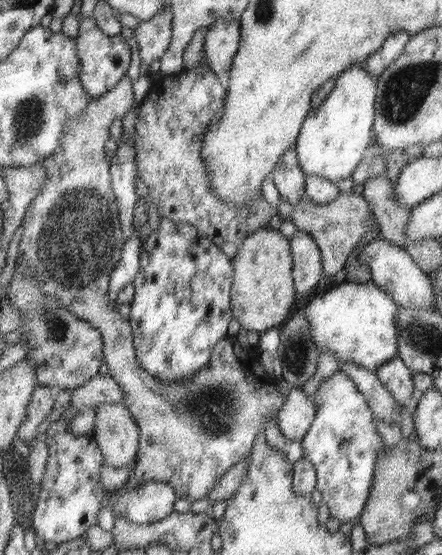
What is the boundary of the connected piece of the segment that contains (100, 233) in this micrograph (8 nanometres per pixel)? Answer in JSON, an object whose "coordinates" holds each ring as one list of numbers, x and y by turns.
{"coordinates":[[126,76,122,81,113,89,110,93,98,98,90,98,89,109,86,110,86,118,80,118,78,122,73,122,72,126,66,126,65,136,61,138,61,145,59,149,56,149,54,154,45,158,41,163,47,170,48,180,44,182,44,188,42,192,38,194,37,198,33,200,27,210,27,215,24,220,24,231,20,240,20,247,17,260,24,263,30,272,30,275,37,278,37,281,41,284,42,290,46,295,54,295,60,298,64,303,64,306,77,314,81,319,85,319,90,323,92,327,98,328,98,331,102,332,102,336,105,341,105,362,109,366,110,374,120,383,125,394,125,400,133,417,137,419,137,423,141,429,141,445,137,454,137,460,134,464,134,477,136,478,138,485,145,485,152,481,168,482,173,485,174,490,177,491,179,498,185,498,194,502,194,500,204,500,208,498,211,490,219,483,221,478,229,471,233,466,236,466,241,460,246,457,250,457,253,452,254,443,257,440,258,433,263,433,266,428,266,422,273,419,277,420,277,414,280,413,281,406,287,401,287,396,284,397,280,394,280,390,276,385,278,378,274,378,269,371,265,369,265,366,261,364,259,358,259,349,256,347,247,347,240,344,236,337,226,336,224,337,213,350,210,364,206,365,204,369,199,370,197,374,191,376,188,380,182,380,182,382,160,382,159,379,150,372,146,372,141,366,141,361,137,357,137,349,135,346,135,336,133,327,129,322,129,319,122,318,119,311,119,305,111,300,110,285,111,274,114,269,117,268,121,261,121,254,124,250,125,234,121,228,120,219,120,203,117,201,118,196,113,190,113,173,111,170,112,159,106,154,106,142,110,140,110,126,116,122,116,120,123,120,132,111,134,106,134,90,132,90,132,79]]}

